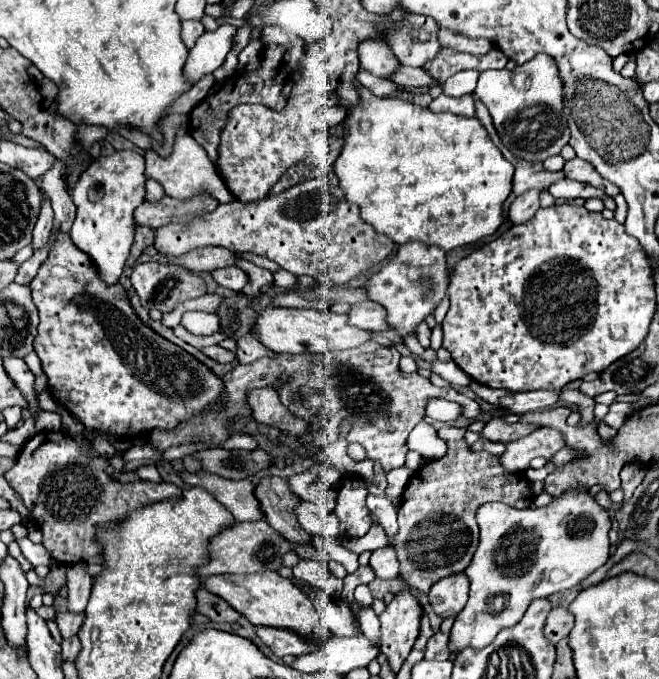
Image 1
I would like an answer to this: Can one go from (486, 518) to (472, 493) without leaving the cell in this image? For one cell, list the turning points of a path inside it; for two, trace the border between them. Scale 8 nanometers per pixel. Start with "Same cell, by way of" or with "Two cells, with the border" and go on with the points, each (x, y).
Two cells, with the border (463, 572), (473, 559), (478, 546), (479, 527), (476, 521), (476, 513), (482, 503), (504, 501), (509, 506), (518, 509), (529, 507)

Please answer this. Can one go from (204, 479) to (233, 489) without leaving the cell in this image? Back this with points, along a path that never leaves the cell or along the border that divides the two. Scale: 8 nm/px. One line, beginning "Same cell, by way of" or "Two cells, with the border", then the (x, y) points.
Same cell, by way of (219, 483)

